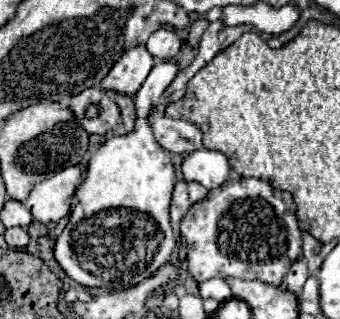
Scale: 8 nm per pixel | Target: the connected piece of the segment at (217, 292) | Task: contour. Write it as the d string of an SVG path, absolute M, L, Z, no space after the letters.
M222 278L204 280L202 284L198 284L198 290L200 290L200 296L202 298L214 298L218 302L226 302L232 296L230 286Z

